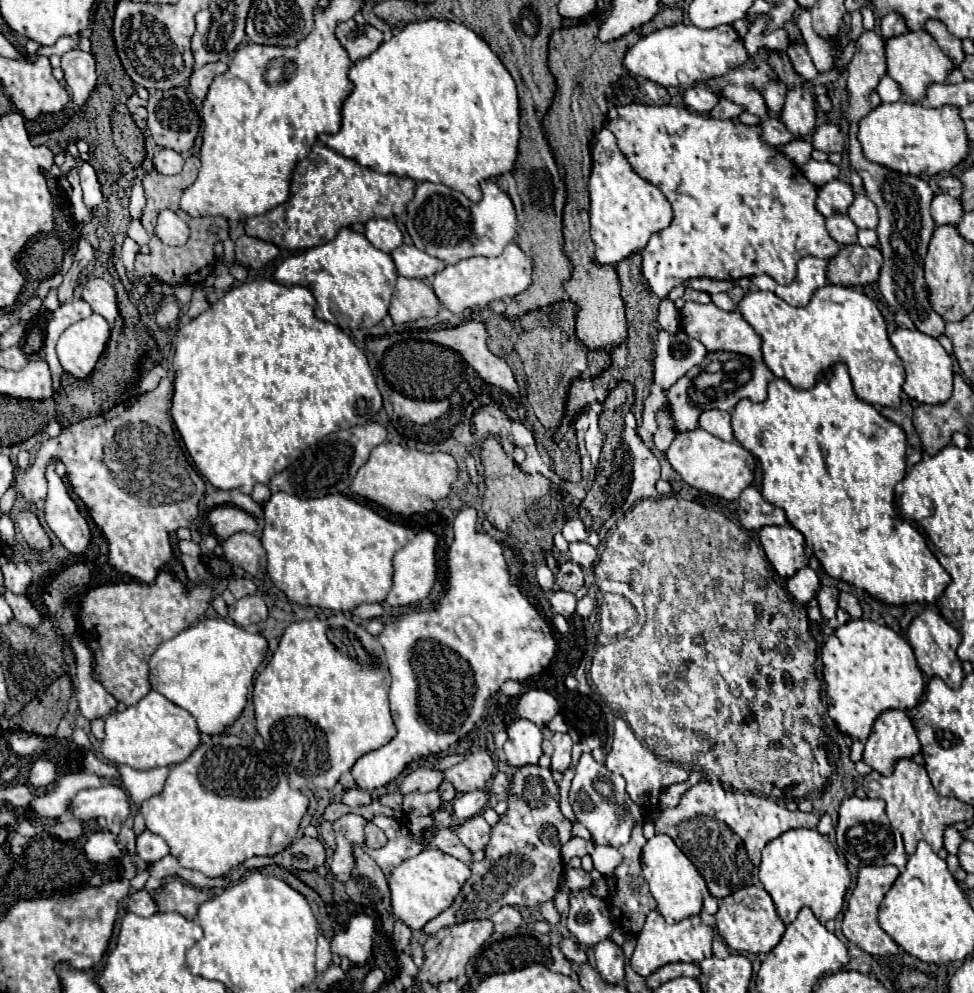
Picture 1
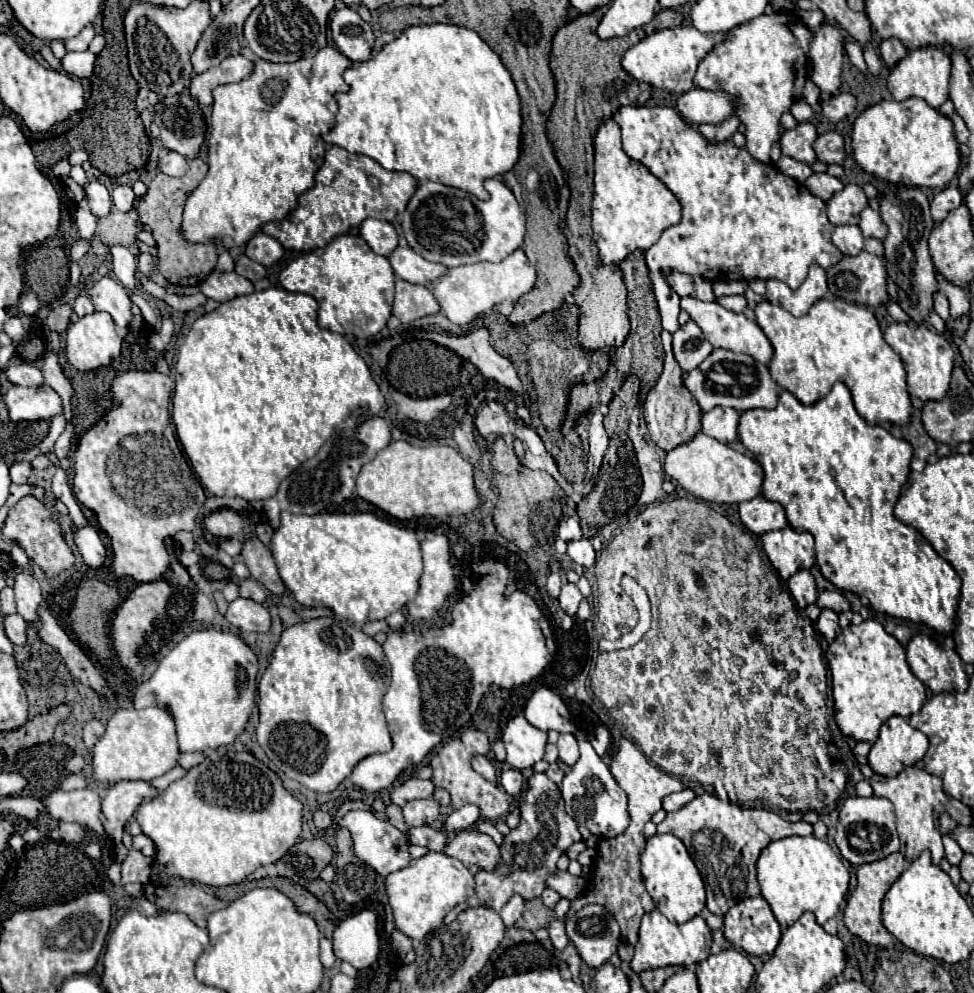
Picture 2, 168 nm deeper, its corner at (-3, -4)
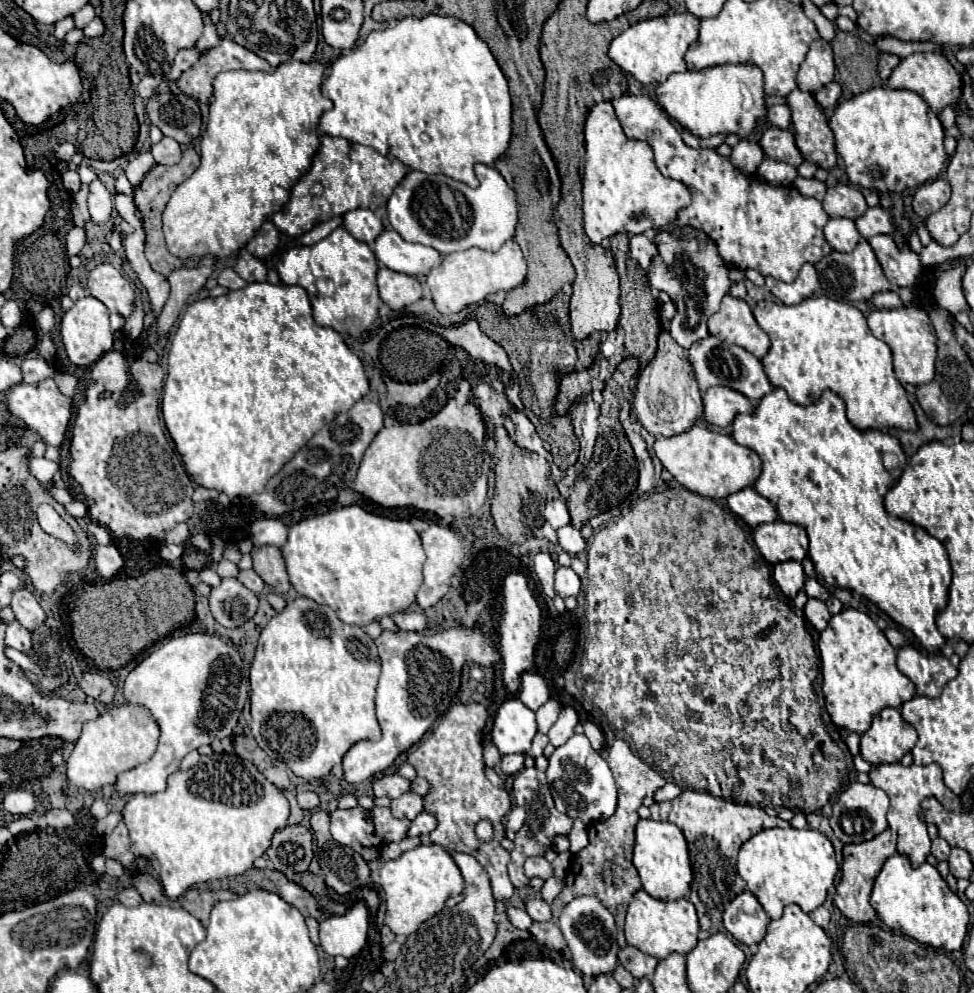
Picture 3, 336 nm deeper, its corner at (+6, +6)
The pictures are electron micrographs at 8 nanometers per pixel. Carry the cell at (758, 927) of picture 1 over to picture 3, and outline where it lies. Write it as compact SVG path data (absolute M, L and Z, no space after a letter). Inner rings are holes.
M748 890L738 894L724 910L724 928L742 944L752 946L766 936L768 914Z

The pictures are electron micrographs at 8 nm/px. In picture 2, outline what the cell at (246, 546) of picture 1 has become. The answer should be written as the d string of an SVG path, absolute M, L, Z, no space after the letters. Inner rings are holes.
M251 538L243 544L241 550L241 558L247 564L251 576L261 582L269 592L281 596L285 592L285 584L277 572L277 564L275 558L271 554L271 550L259 540L259 538Z

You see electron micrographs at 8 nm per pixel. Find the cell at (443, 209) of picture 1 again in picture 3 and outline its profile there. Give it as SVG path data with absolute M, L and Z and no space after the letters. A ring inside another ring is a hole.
M478 164L478 188L452 180L444 174L408 172L388 200L388 220L394 230L406 240L430 246L442 256L468 248L496 252L506 240L512 240L518 224L516 192L506 184L500 172L492 166Z

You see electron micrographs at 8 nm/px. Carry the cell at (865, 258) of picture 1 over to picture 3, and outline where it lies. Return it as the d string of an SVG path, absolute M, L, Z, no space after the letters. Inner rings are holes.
M864 238L858 242L854 252L850 252L850 254L830 252L828 256L824 256L816 264L816 270L818 270L820 284L822 284L824 292L830 292L826 296L830 296L838 302L854 304L854 302L860 302L860 300L872 300L874 294L890 290L890 282L886 280L886 276L882 272L882 266L880 266L878 258L874 256L874 250L870 248L870 244Z

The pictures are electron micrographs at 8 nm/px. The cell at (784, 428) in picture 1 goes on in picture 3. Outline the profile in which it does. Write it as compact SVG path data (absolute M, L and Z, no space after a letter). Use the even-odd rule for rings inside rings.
M774 388L766 394L752 414L738 414L732 422L732 438L760 456L762 474L756 480L754 490L774 502L782 522L804 526L810 540L808 556L824 582L868 598L894 622L912 630L928 652L938 652L946 638L938 632L936 616L944 612L948 604L952 570L948 554L936 538L930 538L920 526L888 514L884 508L884 494L894 486L906 466L906 456L898 438L880 430L854 428L846 418L844 400L832 390L824 390L814 404L798 406L782 388ZM886 452L900 458L898 468L884 468L882 456Z

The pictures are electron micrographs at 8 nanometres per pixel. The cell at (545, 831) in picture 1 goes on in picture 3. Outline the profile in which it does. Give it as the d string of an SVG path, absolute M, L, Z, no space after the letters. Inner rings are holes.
M522 768L516 776L514 776L514 786L512 786L512 796L516 800L516 806L522 806L526 810L526 822L524 826L516 832L514 838L514 850L510 852L512 860L508 864L508 874L510 880L516 888L526 886L528 884L528 876L524 874L524 860L530 856L544 856L544 852L552 846L554 838L558 834L568 834L572 828L572 818L558 812L550 794L550 786L546 782L546 776L542 770L538 768Z

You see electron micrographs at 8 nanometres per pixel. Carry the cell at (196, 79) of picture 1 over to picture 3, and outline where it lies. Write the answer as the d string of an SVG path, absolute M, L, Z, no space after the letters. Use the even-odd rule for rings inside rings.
M224 38L216 48L202 54L196 66L192 66L180 76L178 88L186 96L192 96L200 102L208 102L212 98L212 80L216 78L216 74L226 70L270 70L270 68L272 66L264 58L258 58L254 52L246 50L234 40Z

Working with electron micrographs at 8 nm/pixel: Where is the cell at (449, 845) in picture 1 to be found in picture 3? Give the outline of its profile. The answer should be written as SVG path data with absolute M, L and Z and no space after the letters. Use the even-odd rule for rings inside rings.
M374 806L370 810L370 818L376 824L378 834L382 834L382 838L386 842L400 842L408 836L410 830L410 820L408 818L394 818L390 808L378 808Z

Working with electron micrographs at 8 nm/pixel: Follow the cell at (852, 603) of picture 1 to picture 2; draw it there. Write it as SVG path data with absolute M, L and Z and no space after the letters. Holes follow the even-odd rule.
M819 592L817 606L819 608L831 608L835 612L845 612L845 610L851 608L849 600L843 594L839 594L839 592Z

